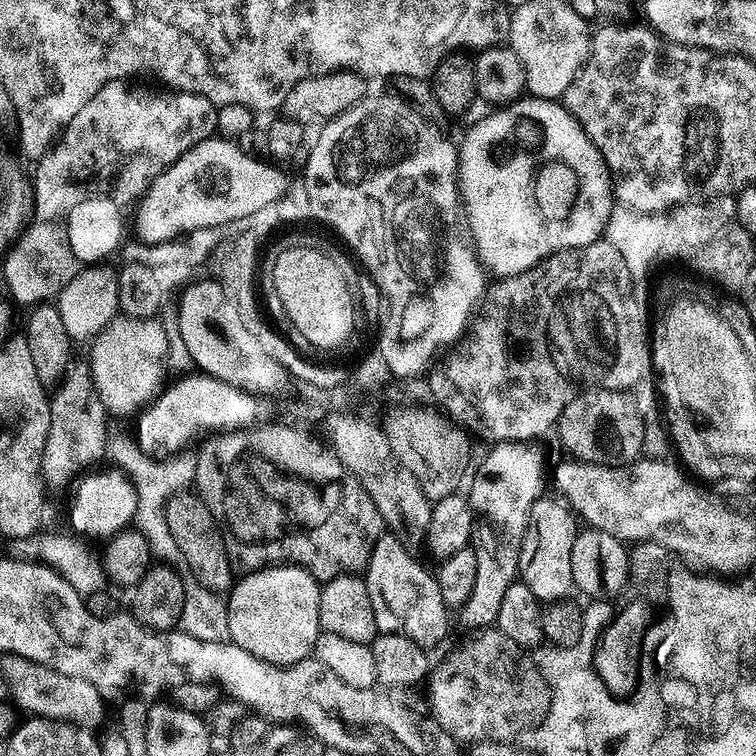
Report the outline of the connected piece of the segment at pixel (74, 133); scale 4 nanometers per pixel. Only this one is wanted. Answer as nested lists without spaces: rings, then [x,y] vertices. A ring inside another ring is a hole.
[[[112,80],[106,86],[102,86],[102,90],[98,90],[98,94],[94,94],[94,98],[90,98],[90,102],[86,102],[86,106],[82,106],[82,110],[78,110],[78,114],[74,114],[74,118],[70,118],[70,122],[64,127],[64,131],[60,133],[58,142],[53,143],[48,153],[35,165],[36,176],[34,174],[34,211],[32,220],[25,227],[20,239],[3,257],[3,260],[5,259],[4,280],[8,283],[9,290],[12,291],[13,297],[11,296],[11,299],[17,305],[20,303],[28,304],[27,306],[35,306],[41,302],[51,301],[60,295],[60,291],[70,282],[70,278],[74,278],[83,268],[96,266],[101,262],[107,261],[104,259],[111,252],[113,255],[120,248],[126,236],[124,235],[124,216],[120,213],[120,204],[130,203],[129,205],[131,205],[134,201],[137,201],[149,184],[152,183],[153,178],[166,171],[175,160],[182,158],[182,154],[188,153],[190,149],[201,144],[202,141],[211,140],[217,135],[217,105],[211,104],[206,98],[179,90],[159,90],[160,92],[155,92],[152,88],[139,88],[136,84],[139,83],[129,82],[128,80]]]

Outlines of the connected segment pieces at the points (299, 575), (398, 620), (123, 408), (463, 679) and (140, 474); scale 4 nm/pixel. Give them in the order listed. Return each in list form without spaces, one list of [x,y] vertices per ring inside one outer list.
[[[295,564],[269,566],[249,571],[233,583],[226,596],[228,605],[228,635],[231,643],[242,646],[254,658],[262,658],[271,664],[296,664],[313,655],[316,639],[322,631],[320,627],[320,589],[321,585],[304,568]]]
[[[380,536],[362,579],[368,587],[377,633],[402,634],[418,647],[433,650],[448,636],[450,609],[442,602],[435,575],[427,572],[408,552],[411,552],[409,545],[397,536]]]
[[[118,314],[91,341],[92,349],[88,352],[86,363],[92,375],[92,389],[96,391],[105,412],[113,417],[128,416],[131,412],[136,414],[147,408],[165,383],[168,330],[160,322],[156,318],[147,320]]]
[[[478,628],[468,635],[472,636],[466,637],[437,668],[435,665],[427,677],[428,704],[432,707],[430,715],[458,742],[515,741],[519,732],[527,733],[546,714],[549,698],[546,682],[535,659],[525,649],[519,648],[514,638],[506,638],[499,628]]]
[[[109,435],[106,449],[107,459],[123,472],[137,494],[137,508],[134,519],[135,531],[141,533],[148,543],[149,553],[157,561],[171,561],[171,556],[178,553],[178,545],[170,535],[170,526],[166,526],[164,507],[175,492],[187,489],[196,478],[195,459],[184,457],[184,454],[172,454],[167,458],[157,458],[140,447],[135,439],[128,436]]]

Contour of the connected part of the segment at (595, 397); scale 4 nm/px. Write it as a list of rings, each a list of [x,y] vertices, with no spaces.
[[[593,388],[581,392],[574,398],[574,402],[566,406],[566,410],[562,410],[558,421],[559,432],[565,450],[572,455],[569,457],[585,464],[631,464],[641,455],[644,447],[644,419],[638,414],[635,399],[627,391],[614,388]]]

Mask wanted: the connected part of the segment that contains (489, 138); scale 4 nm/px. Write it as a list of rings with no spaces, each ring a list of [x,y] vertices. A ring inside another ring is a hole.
[[[528,94],[513,104],[497,107],[489,111],[482,119],[473,123],[470,130],[464,136],[464,141],[458,144],[458,191],[462,205],[463,219],[468,219],[468,232],[470,244],[475,251],[476,259],[489,273],[496,278],[522,274],[530,270],[534,265],[545,260],[547,256],[553,256],[555,252],[564,252],[567,248],[581,248],[587,244],[593,244],[605,235],[608,219],[614,207],[614,193],[612,190],[612,176],[608,172],[606,162],[600,151],[590,142],[586,130],[564,109],[560,100],[543,100],[537,96]]]

